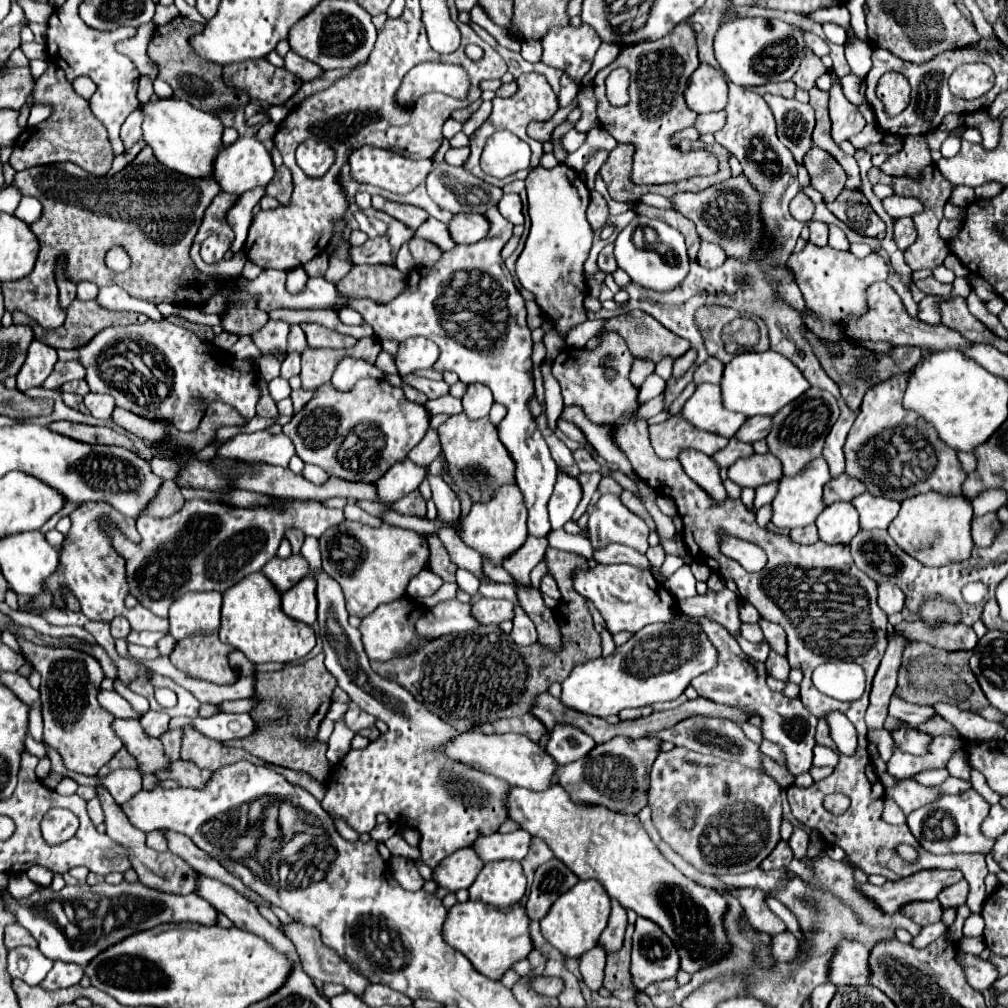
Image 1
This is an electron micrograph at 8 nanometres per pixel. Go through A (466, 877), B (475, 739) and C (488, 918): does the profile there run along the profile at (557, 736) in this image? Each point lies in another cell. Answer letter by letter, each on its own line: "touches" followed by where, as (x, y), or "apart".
A: apart
B: touches (548, 755)
C: apart

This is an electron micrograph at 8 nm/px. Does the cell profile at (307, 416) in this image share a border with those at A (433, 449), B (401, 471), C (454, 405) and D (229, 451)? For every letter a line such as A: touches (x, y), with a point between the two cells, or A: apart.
A: touches (417, 443)
B: touches (387, 469)
C: touches (427, 410)
D: touches (291, 441)

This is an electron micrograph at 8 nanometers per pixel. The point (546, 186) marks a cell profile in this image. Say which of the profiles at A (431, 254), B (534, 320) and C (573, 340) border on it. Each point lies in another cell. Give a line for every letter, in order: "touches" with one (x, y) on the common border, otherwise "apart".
A: apart
B: touches (539, 308)
C: touches (575, 326)

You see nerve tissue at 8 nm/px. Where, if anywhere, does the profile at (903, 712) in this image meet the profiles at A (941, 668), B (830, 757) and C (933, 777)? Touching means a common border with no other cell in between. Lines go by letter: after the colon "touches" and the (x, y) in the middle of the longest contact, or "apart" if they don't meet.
A: touches (911, 702)
B: apart
C: apart

